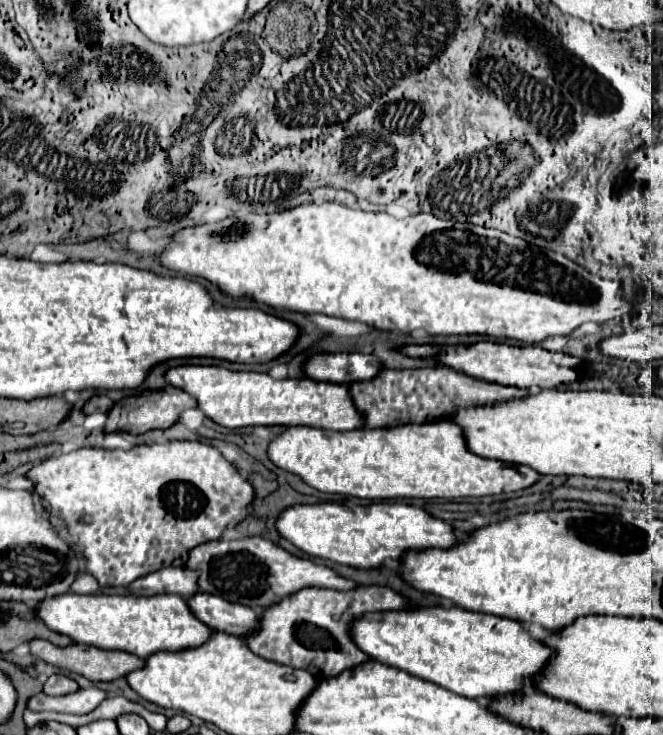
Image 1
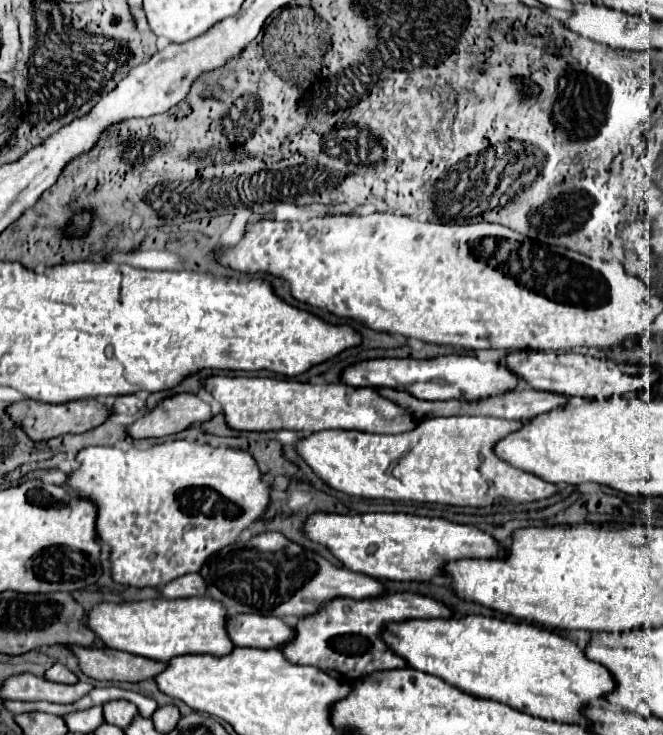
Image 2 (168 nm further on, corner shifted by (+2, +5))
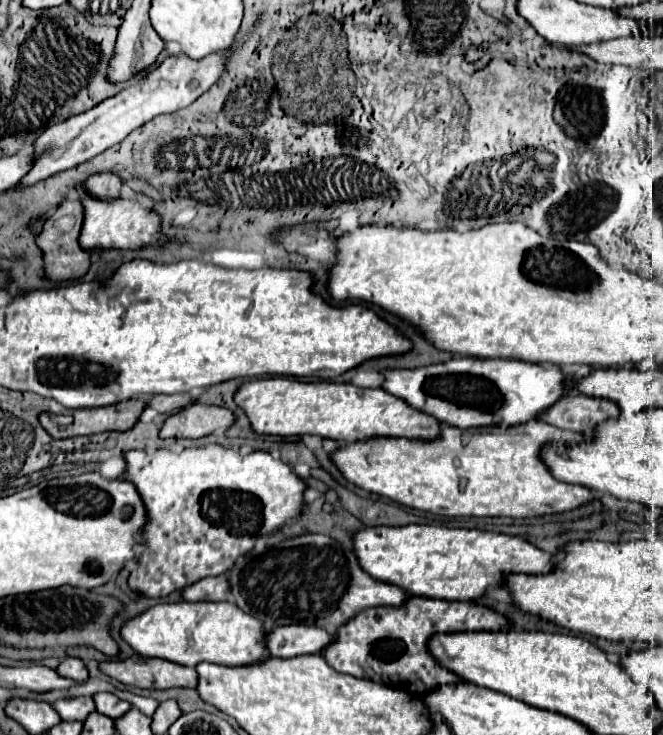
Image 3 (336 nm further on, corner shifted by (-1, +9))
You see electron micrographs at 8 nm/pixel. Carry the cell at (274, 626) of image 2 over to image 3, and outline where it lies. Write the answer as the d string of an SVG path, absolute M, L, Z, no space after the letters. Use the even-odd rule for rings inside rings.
M305 624L275 626L265 634L265 646L269 654L277 658L317 654L329 642L333 642L333 634L323 628Z

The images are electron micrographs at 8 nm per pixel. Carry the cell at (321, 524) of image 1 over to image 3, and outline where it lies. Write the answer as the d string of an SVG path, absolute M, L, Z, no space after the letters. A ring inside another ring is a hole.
M429 524L369 526L357 530L351 538L355 556L367 574L427 598L469 602L483 596L487 586L501 586L501 578L507 572L543 574L553 568L551 556L527 540L477 528L465 530Z

